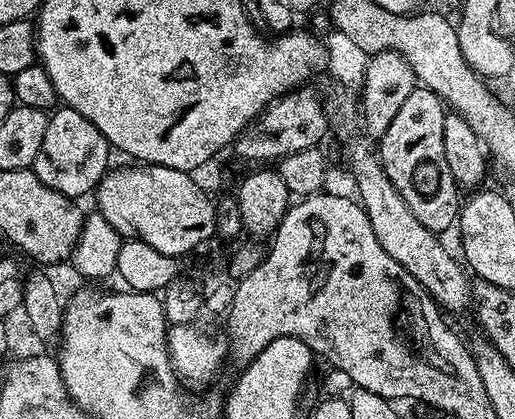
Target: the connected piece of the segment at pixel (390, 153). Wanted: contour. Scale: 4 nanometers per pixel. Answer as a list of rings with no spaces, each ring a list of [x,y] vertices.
[[[418,86],[402,102],[402,110],[390,122],[390,130],[378,142],[378,159],[386,170],[394,190],[402,194],[410,214],[426,226],[426,230],[444,234],[448,227],[457,223],[462,196],[456,186],[456,179],[446,166],[446,146],[442,146],[442,126],[446,115],[446,105],[429,88]]]

